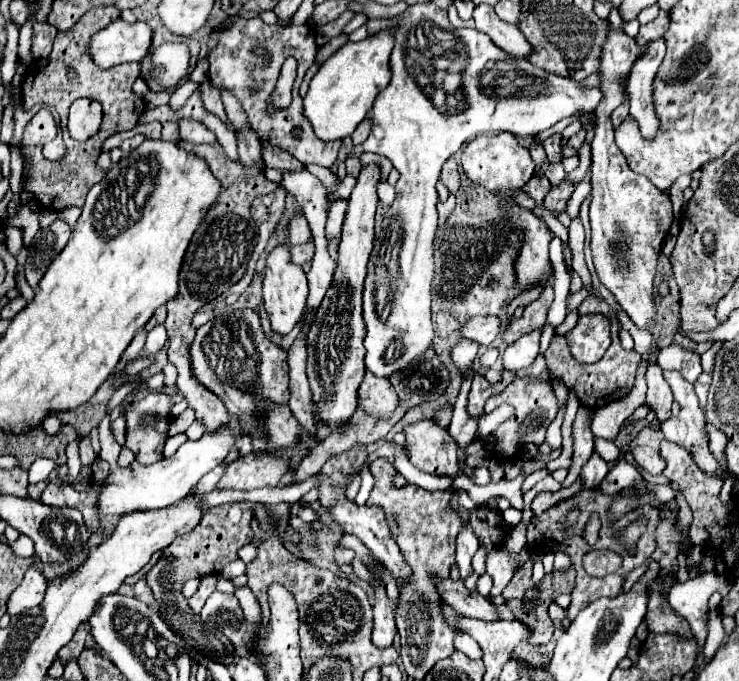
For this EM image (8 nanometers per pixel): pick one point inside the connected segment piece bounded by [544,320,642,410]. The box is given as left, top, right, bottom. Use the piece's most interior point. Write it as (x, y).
(597, 384)

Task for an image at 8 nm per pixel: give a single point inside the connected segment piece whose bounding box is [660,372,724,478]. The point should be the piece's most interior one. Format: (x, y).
(687, 429)

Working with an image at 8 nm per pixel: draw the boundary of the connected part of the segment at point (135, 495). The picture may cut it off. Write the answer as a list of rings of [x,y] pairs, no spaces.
[[[106,414],[99,427],[100,453],[99,459],[108,461],[110,464],[110,476],[104,482],[102,494],[98,498],[100,516],[122,516],[126,512],[134,510],[154,510],[154,508],[166,508],[174,504],[176,500],[184,498],[190,488],[198,484],[198,480],[208,474],[212,468],[222,464],[222,460],[228,456],[228,452],[236,446],[238,438],[242,436],[240,424],[224,424],[216,432],[206,432],[200,440],[188,440],[184,442],[178,452],[170,458],[164,458],[156,464],[142,466],[134,462],[130,468],[118,468],[117,458],[121,446],[116,442],[110,428],[110,414]]]

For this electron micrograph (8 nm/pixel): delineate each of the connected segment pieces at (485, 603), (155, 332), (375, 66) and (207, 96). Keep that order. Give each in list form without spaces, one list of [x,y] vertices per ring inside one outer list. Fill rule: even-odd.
[[[440,580],[436,582],[440,588],[440,594],[444,596],[444,602],[448,602],[456,612],[462,612],[462,616],[472,616],[478,620],[488,620],[488,622],[498,622],[498,606],[490,602],[486,596],[470,592],[462,580]]]
[[[162,324],[154,326],[154,328],[148,332],[148,336],[146,336],[146,352],[148,352],[148,354],[160,352],[160,350],[166,346],[166,340],[168,340],[166,328],[164,328]]]
[[[392,26],[360,42],[346,42],[314,74],[310,90],[304,96],[304,116],[312,122],[314,132],[320,140],[346,138],[366,118],[378,92],[382,92],[388,86],[388,80],[392,78],[388,60],[396,40],[396,32],[398,26]]]
[[[208,80],[202,82],[200,90],[202,90],[202,100],[204,100],[206,110],[212,112],[212,114],[216,114],[216,116],[220,116],[222,122],[226,122],[226,112],[224,112],[222,100],[220,100],[220,92],[216,92],[216,88]]]

